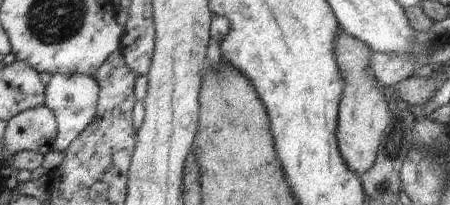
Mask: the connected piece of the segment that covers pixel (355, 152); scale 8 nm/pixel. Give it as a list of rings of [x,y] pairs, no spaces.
[[[339,28],[334,34],[332,52],[343,81],[335,129],[337,148],[349,170],[359,176],[374,163],[383,129],[391,122],[391,113],[381,90],[382,84],[374,79],[370,69],[372,50]]]

